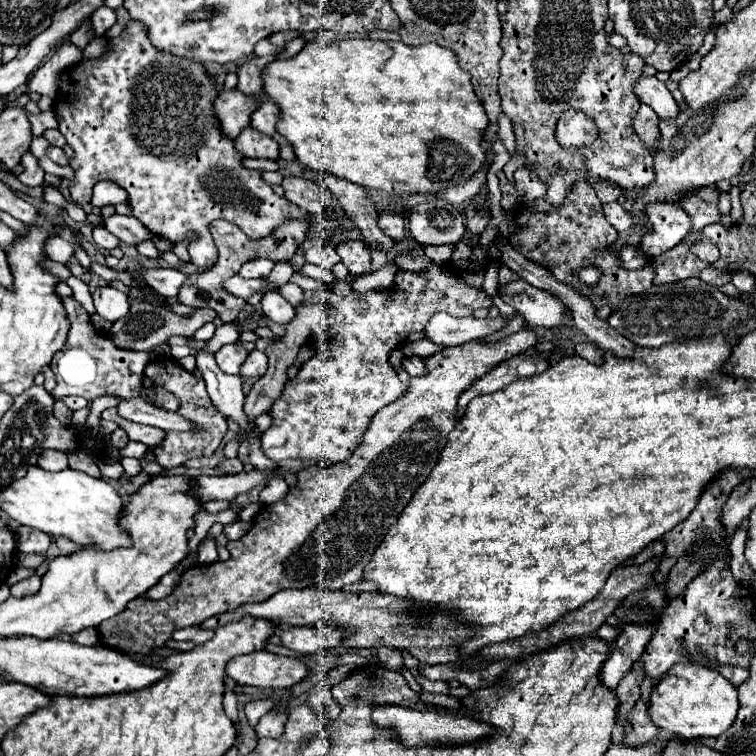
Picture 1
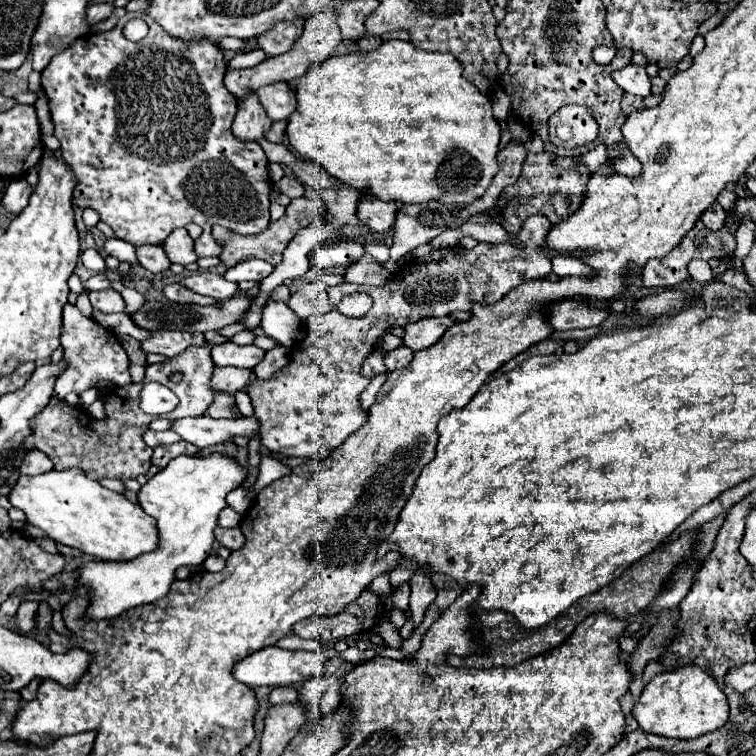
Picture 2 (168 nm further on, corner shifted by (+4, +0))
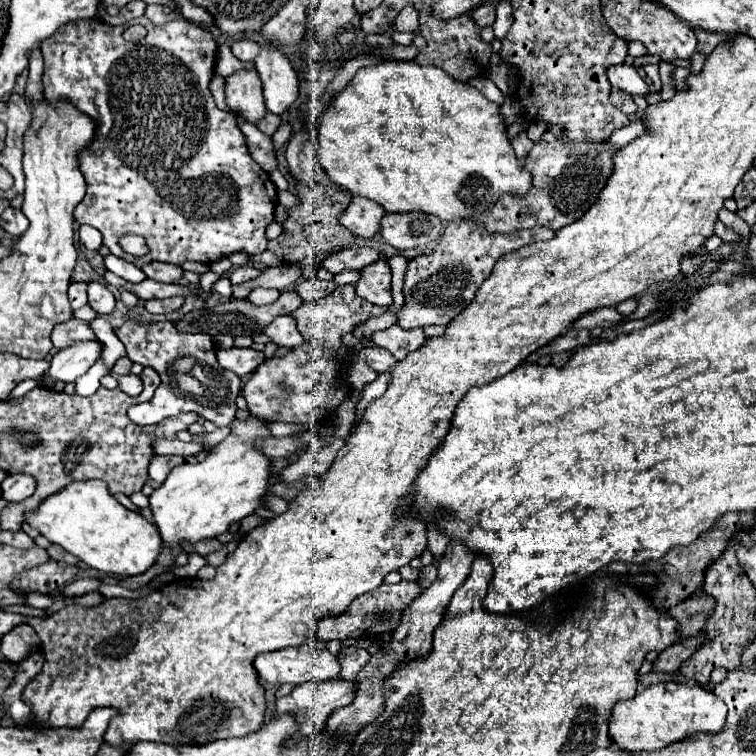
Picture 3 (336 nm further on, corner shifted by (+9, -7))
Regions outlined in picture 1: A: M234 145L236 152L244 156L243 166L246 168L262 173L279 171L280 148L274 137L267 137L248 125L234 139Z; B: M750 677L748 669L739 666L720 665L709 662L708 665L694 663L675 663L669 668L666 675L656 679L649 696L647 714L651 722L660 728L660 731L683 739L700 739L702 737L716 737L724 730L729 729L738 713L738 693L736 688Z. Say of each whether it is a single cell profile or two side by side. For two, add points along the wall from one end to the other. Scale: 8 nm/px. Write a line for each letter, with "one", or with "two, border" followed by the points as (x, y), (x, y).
A: two, border (244, 157), (267, 157), (276, 160)
B: two, border (709, 664), (720, 672), (735, 688)

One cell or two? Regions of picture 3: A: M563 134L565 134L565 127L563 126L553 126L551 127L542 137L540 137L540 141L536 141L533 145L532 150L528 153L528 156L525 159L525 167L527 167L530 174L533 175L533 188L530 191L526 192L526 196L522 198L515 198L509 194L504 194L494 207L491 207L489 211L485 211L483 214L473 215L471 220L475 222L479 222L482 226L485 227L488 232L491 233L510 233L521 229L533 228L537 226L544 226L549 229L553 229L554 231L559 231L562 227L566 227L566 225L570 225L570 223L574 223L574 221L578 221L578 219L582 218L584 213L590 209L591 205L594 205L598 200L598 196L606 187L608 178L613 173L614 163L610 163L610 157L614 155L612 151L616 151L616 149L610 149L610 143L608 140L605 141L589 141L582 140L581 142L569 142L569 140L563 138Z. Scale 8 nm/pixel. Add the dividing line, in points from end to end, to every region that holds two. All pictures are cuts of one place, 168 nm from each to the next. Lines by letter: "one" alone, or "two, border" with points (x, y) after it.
A: one

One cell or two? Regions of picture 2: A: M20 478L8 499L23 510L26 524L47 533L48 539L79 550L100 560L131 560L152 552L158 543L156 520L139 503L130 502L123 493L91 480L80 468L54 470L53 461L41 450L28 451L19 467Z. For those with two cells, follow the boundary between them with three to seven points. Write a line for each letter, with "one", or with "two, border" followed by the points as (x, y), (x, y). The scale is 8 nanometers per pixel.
A: two, border (53, 469), (37, 475), (20, 475)

